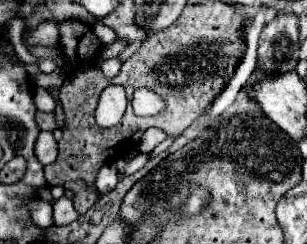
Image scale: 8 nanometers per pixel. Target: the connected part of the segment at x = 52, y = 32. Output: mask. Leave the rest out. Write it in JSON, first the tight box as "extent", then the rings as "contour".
{"extent":[23,21,59,47],"contour":[[[43,21],[37,29],[23,35],[23,41],[29,45],[43,45],[43,47],[57,47],[59,45],[59,31],[55,21]]]}

